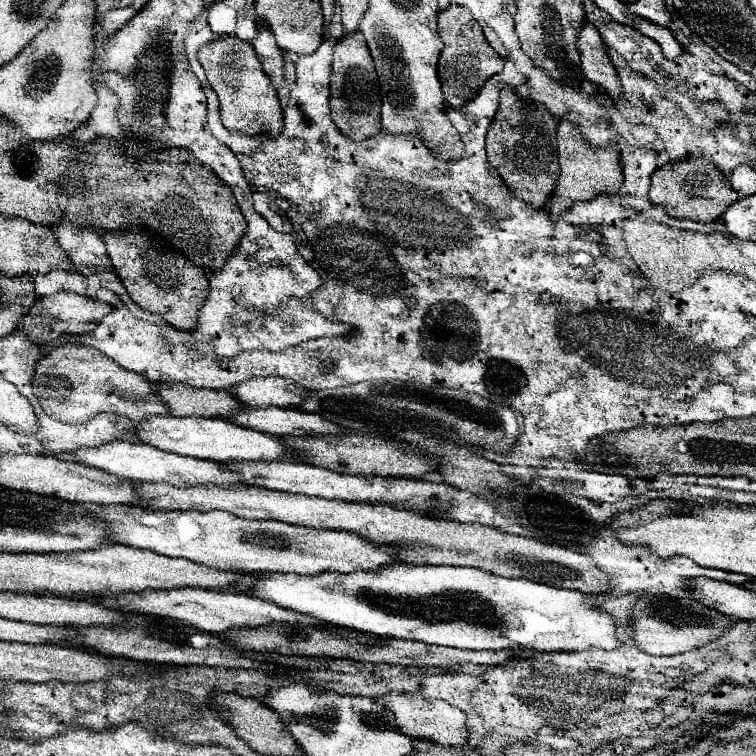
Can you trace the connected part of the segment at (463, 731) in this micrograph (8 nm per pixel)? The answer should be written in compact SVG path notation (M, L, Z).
M389 694L383 702L385 708L389 708L397 716L397 726L401 734L409 738L431 740L441 746L465 746L469 740L467 716L459 708L453 708L443 700L423 700L417 694Z

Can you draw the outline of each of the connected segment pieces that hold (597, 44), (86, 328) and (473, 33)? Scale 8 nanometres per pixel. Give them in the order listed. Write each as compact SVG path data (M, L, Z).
M585 24L579 34L579 50L581 50L581 66L583 74L589 82L599 86L613 102L621 98L621 84L617 78L617 70L607 56L605 44L601 42L599 32L593 24Z
M57 292L47 298L35 298L29 314L25 314L25 318L21 318L19 328L27 334L27 338L35 346L45 346L45 344L51 344L61 334L91 334L97 328L97 324L101 322L101 318L109 312L111 312L111 308L99 300L83 298L73 292Z
M449 6L447 10L439 12L437 32L445 44L439 58L439 80L445 96L457 96L453 108L461 108L465 102L477 96L477 92L493 74L499 74L503 70L503 58L489 46L481 32L481 26L463 6Z

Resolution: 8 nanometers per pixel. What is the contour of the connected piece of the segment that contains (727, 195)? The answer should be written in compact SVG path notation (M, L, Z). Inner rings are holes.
M689 158L685 162L669 162L663 168L655 170L651 176L649 200L651 204L663 206L669 216L689 218L697 222L713 222L725 214L725 210L739 198L737 192L729 186L729 180L723 172L709 162L707 158Z

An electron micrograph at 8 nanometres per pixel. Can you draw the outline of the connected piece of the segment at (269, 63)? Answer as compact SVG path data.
M259 26L257 28L257 40L253 44L267 76L271 78L271 84L275 90L279 90L281 86L281 80L285 78L285 72L283 72L283 52L279 50L279 46L275 44L273 40L273 34L269 32L269 28L265 26Z

